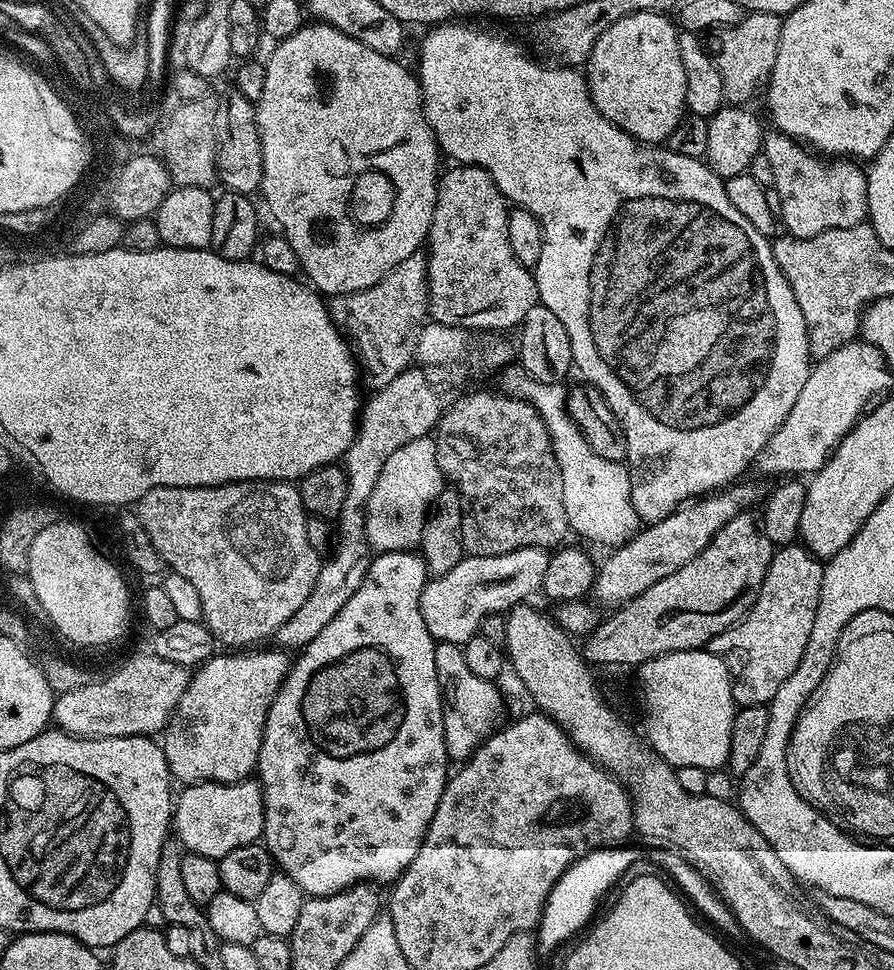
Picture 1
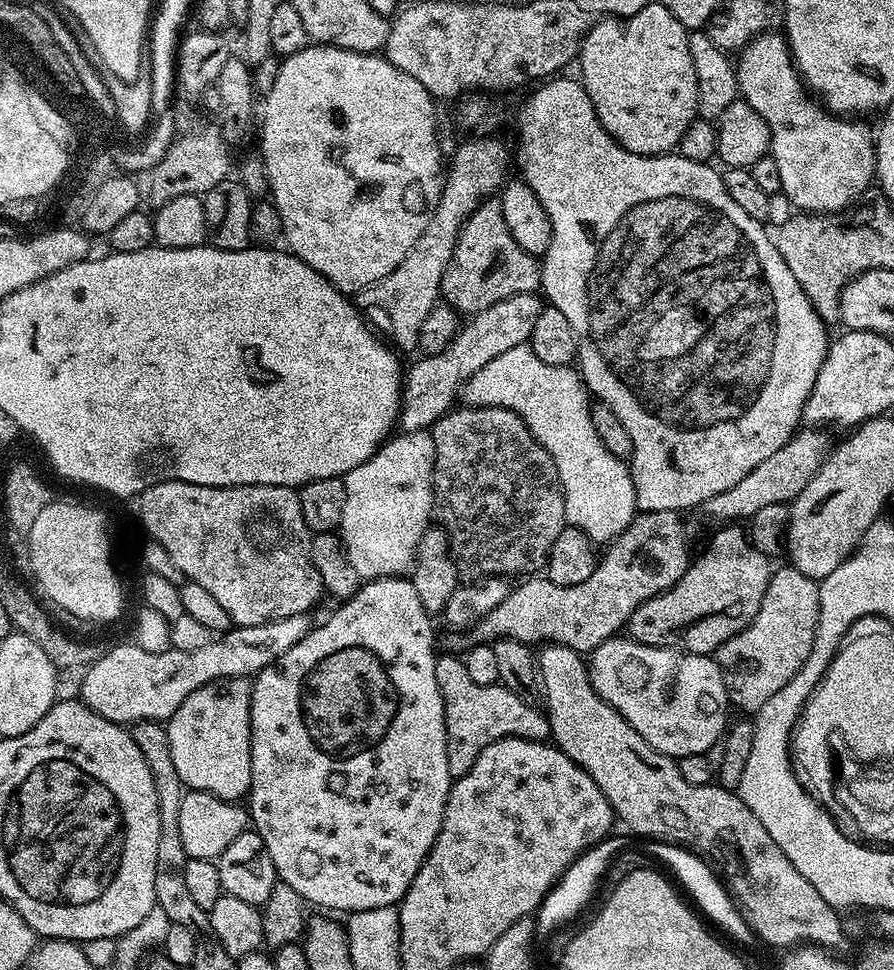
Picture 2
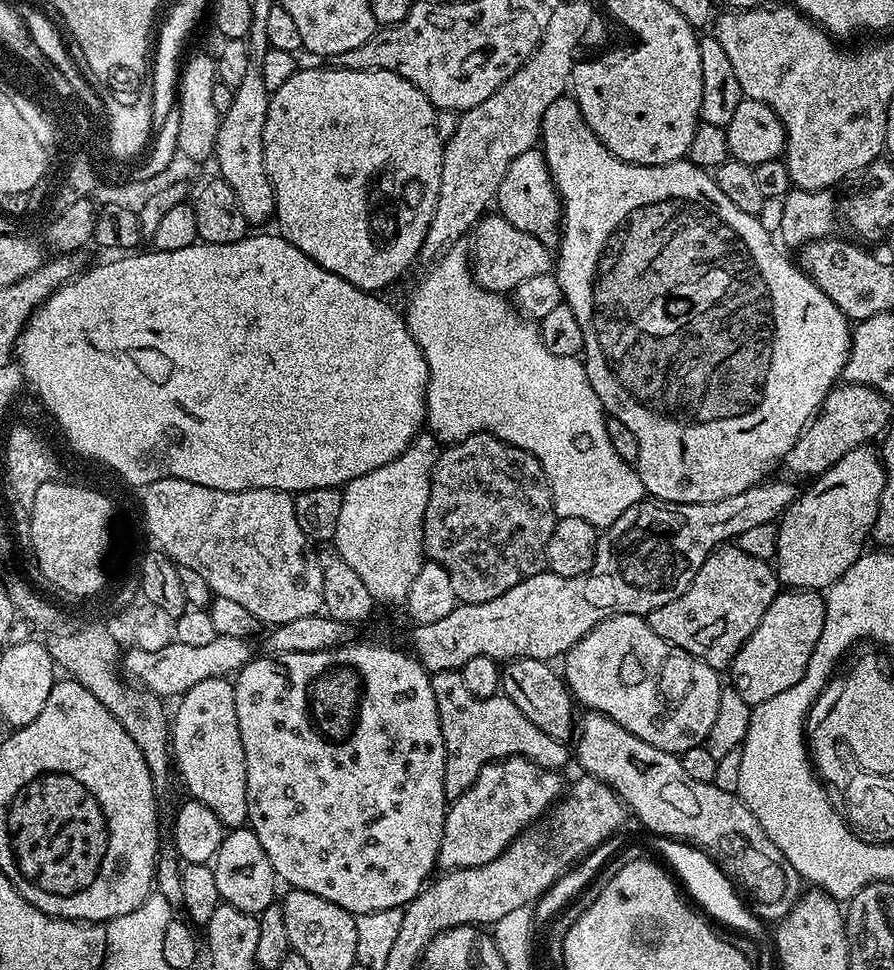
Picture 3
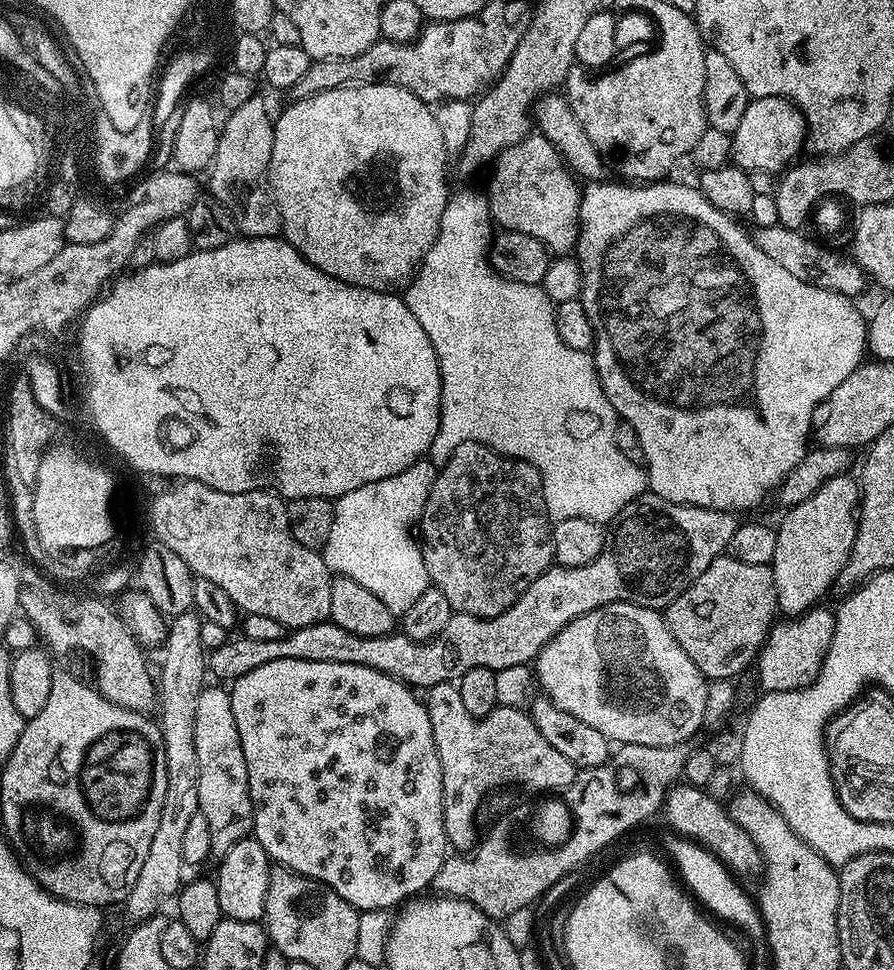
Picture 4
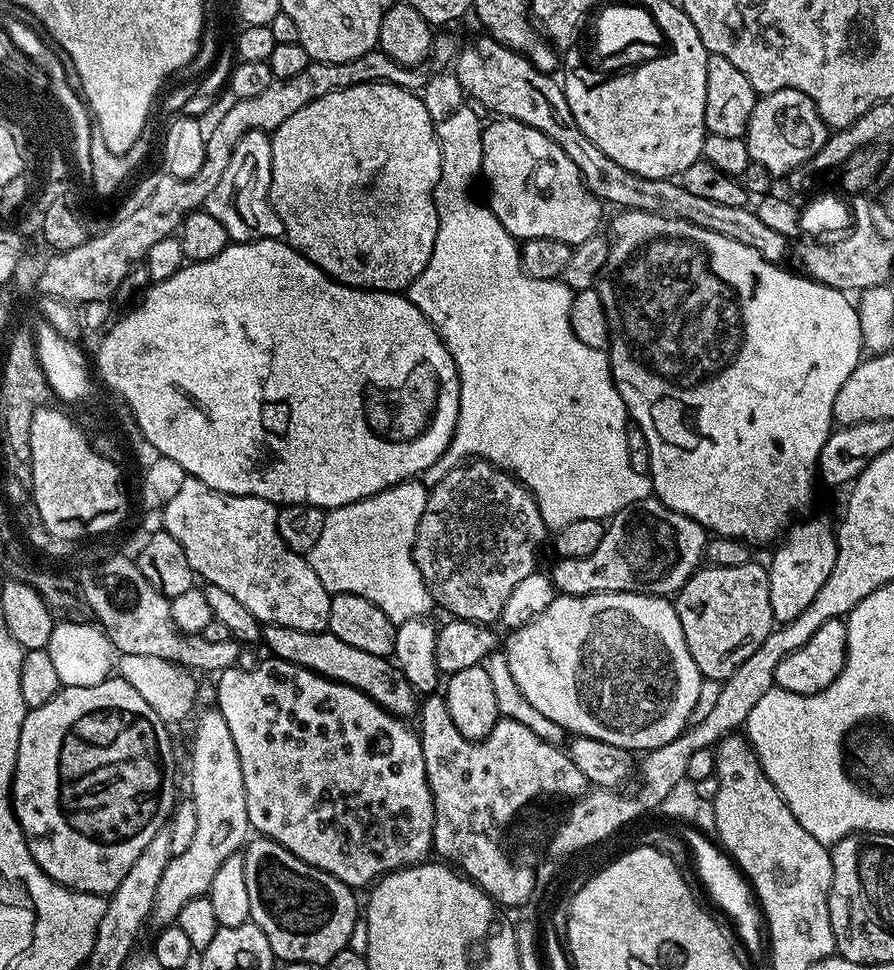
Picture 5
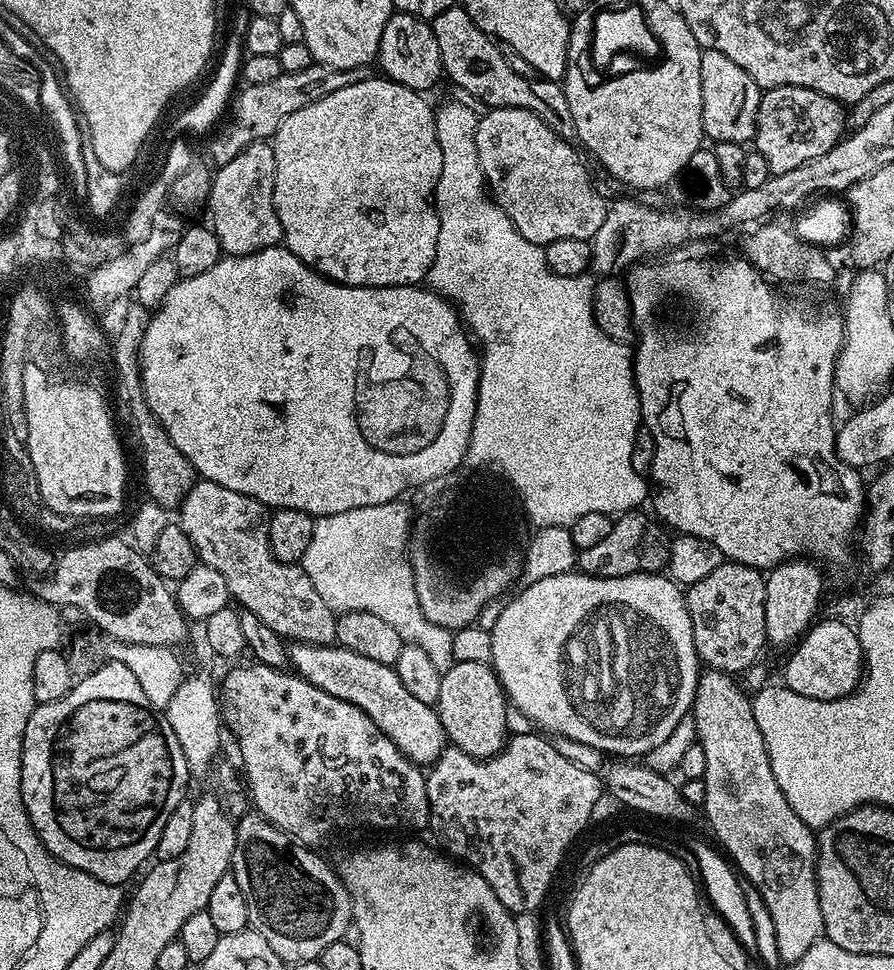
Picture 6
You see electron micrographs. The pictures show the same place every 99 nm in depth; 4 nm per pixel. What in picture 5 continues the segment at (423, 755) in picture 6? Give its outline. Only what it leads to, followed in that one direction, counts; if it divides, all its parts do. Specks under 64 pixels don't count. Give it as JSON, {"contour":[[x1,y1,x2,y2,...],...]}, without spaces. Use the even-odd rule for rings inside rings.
{"contour":[[265,624,262,628,262,644,269,648,271,655,277,660,285,660,291,664,297,664,303,668,308,668,312,672,316,672,320,676,330,678,339,684,349,684,358,690,362,690,374,702,378,702,378,706,382,706,394,716,408,718,408,715,415,713,418,708,418,693,410,686,410,682,406,682,406,674,402,674,402,670,395,662,391,662,387,656,379,656,378,654,369,654,367,650,357,650,356,647,350,646,346,642,342,642,342,638,334,638,332,632,307,632,306,630,290,630,286,626,278,626,277,624]]}

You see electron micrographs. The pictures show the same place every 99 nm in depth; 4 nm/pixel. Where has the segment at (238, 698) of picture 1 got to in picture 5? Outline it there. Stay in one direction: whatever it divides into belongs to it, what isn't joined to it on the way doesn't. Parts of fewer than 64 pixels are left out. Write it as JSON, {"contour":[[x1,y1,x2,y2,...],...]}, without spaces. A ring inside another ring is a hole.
{"contour":[[212,706,196,720,196,734,192,738,192,796,190,802,198,814,198,830,194,830,194,842,190,842,186,854,172,857,172,861,162,870,162,882,158,882,158,894,154,894,151,923,156,926,175,924,182,906,194,898,203,896,210,890,210,882,214,882,214,874,218,874,222,862,226,858,237,855,245,847,250,836,250,825,246,814,246,786,242,782,242,766,238,762,238,750,234,750,234,738,230,734,230,726,226,726,226,718,222,718,220,709]]}

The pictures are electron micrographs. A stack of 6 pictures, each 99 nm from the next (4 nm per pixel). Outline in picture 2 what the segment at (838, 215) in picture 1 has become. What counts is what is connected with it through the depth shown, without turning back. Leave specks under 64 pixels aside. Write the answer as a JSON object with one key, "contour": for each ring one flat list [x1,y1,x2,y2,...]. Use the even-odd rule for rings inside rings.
{"contour":[[779,31,764,32,757,40,751,40,740,49,735,65,740,96,751,108,758,110,766,126,770,126,770,155,778,164,780,192,789,199,793,209,804,214,835,214,851,209,861,199,859,196,874,184,876,141,873,129,859,124,859,119,837,116,813,99,792,60,787,39]]}

